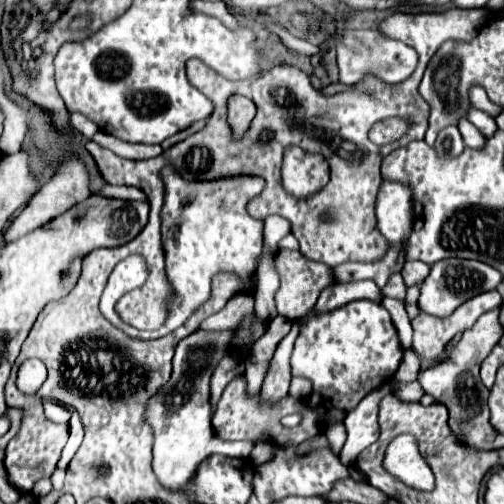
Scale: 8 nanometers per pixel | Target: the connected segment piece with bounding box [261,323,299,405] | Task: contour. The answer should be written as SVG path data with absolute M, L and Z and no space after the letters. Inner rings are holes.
M293 323L293 329L289 331L289 335L277 345L275 355L269 361L269 369L265 373L265 381L263 381L263 389L261 389L261 397L263 397L263 405L275 405L275 401L279 401L279 397L287 395L289 389L289 381L291 381L291 367L289 367L289 357L291 357L291 349L295 343L295 337L299 333L299 325Z

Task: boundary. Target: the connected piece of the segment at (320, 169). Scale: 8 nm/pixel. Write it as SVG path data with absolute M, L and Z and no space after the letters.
M289 147L283 161L283 185L297 197L319 191L329 181L329 165L321 155L303 153L299 147Z

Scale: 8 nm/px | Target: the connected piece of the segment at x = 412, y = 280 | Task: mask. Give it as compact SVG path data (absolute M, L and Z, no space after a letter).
M405 261L403 269L401 269L401 275L403 275L407 287L419 285L429 275L429 267L423 261Z

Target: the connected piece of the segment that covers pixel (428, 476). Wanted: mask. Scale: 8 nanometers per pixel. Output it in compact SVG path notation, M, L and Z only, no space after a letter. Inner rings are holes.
M413 437L407 445L397 443L397 439L392 441L386 449L384 462L387 471L395 475L399 481L407 483L409 487L421 491L433 489L433 481L435 481L433 473L425 463L425 459L421 457Z

